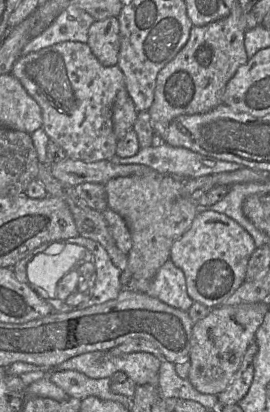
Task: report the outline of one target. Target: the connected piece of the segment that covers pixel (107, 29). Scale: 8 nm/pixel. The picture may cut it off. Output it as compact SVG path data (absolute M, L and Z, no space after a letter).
M118 17L95 20L88 30L88 45L106 67L118 65L120 52L120 25Z

